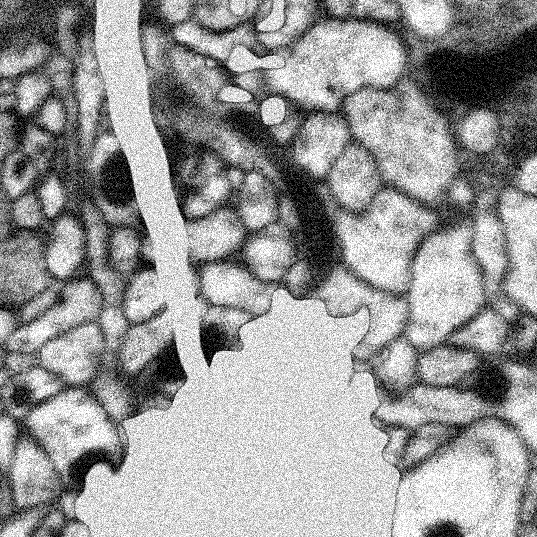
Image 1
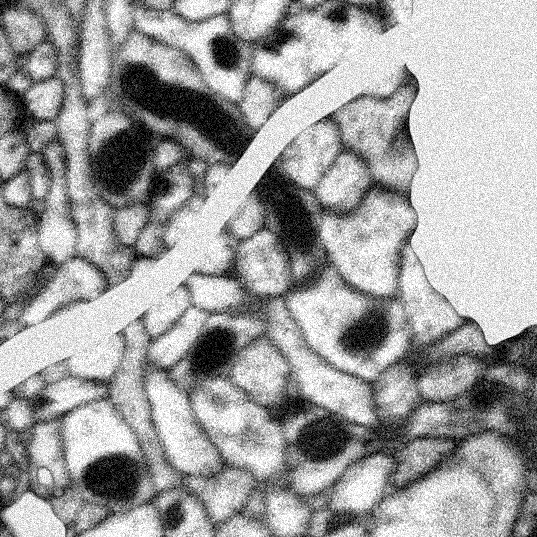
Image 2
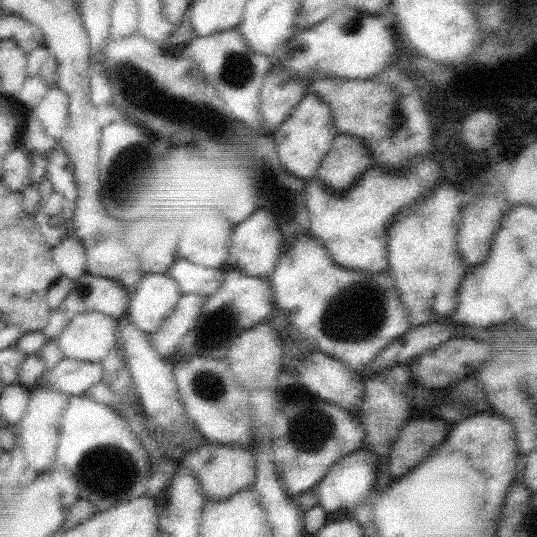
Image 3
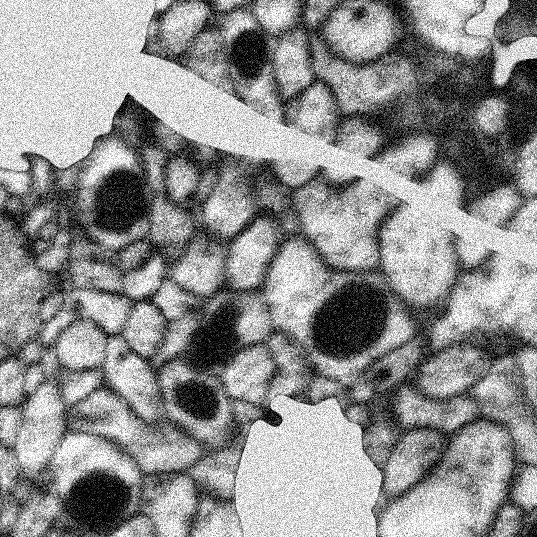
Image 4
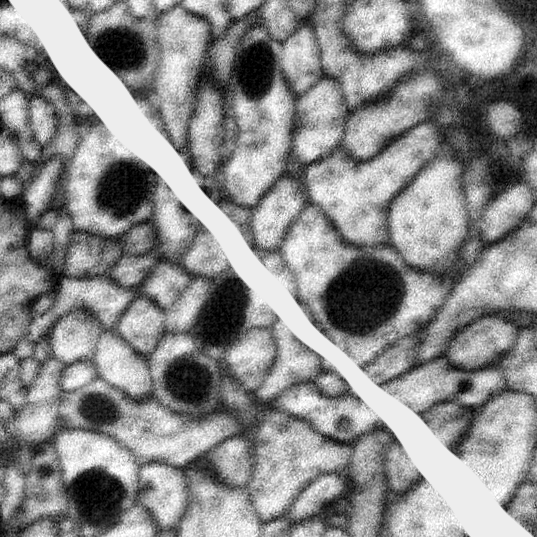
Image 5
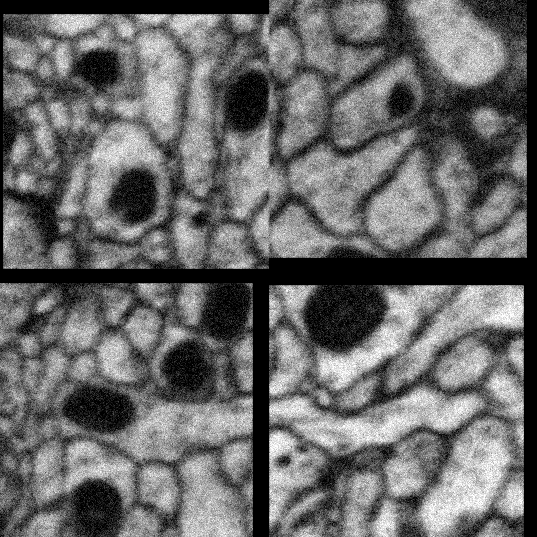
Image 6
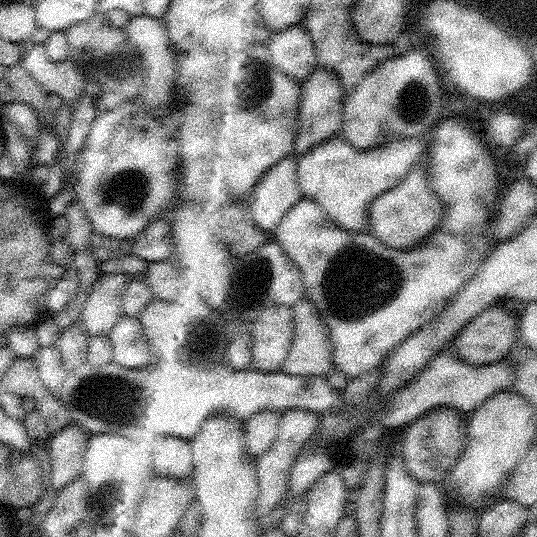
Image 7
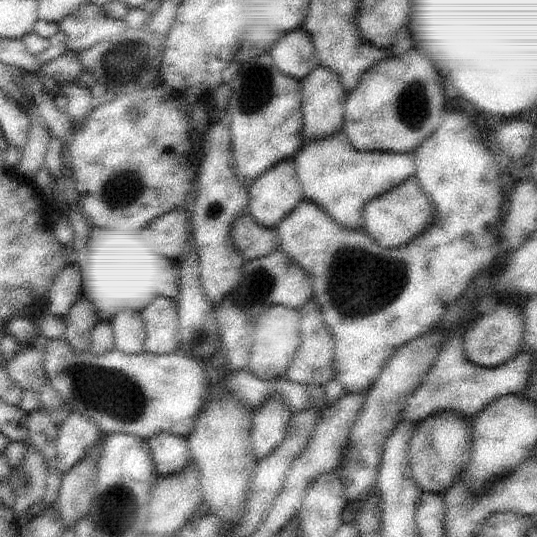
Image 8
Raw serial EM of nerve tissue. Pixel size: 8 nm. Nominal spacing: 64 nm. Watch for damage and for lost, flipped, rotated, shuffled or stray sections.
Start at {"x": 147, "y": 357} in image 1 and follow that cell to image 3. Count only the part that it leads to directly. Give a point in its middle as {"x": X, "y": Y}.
{"x": 186, "y": 319}

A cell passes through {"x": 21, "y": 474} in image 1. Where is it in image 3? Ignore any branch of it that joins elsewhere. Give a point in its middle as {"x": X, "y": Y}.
{"x": 40, "y": 431}

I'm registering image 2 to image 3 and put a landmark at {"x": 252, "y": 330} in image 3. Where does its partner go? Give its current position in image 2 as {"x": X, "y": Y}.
{"x": 262, "y": 342}

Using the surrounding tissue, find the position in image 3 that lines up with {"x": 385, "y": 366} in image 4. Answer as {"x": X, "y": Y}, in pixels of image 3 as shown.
{"x": 391, "y": 353}

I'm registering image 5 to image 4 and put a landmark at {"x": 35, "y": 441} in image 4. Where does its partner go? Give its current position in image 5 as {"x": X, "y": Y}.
{"x": 32, "y": 429}

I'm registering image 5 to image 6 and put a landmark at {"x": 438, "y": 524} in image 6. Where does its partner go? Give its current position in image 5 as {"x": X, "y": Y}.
{"x": 437, "y": 520}

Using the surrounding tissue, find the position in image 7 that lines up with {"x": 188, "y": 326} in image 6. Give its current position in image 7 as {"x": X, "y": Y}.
{"x": 203, "y": 306}

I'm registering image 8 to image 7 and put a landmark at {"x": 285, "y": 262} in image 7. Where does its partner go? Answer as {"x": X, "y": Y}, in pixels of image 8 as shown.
{"x": 284, "y": 267}

